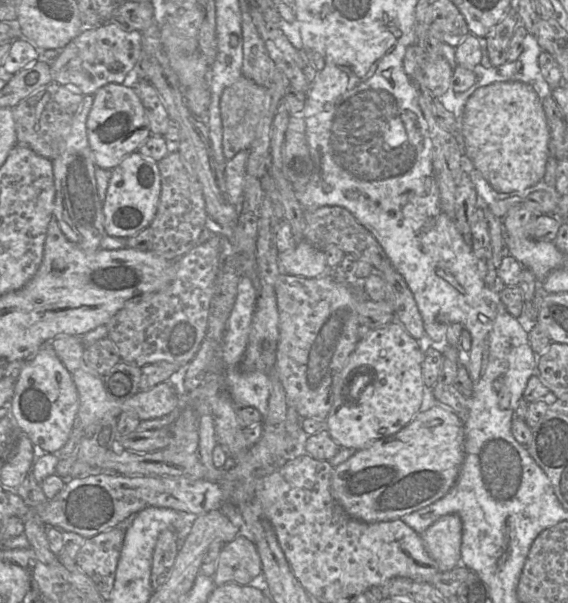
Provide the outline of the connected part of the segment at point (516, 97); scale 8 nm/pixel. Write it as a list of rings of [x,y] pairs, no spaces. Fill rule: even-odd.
[[[504,81],[477,89],[466,103],[462,132],[464,152],[495,191],[522,191],[544,178],[550,132],[541,99],[529,84]]]

